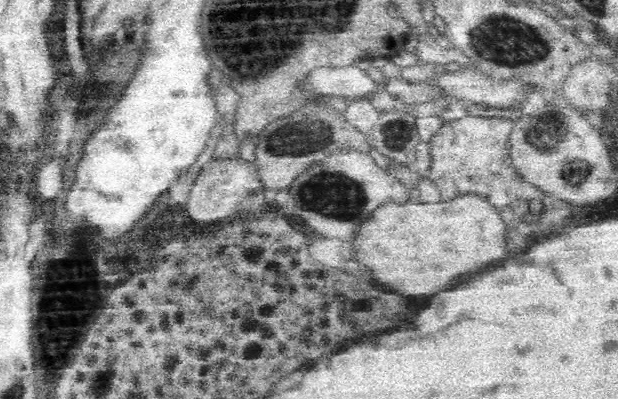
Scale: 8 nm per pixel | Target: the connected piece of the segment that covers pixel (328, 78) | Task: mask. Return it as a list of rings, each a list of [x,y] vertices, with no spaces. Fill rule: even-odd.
[[[356,64],[316,69],[310,72],[310,77],[306,77],[306,81],[308,83],[304,83],[304,86],[308,89],[316,89],[323,95],[334,95],[348,100],[364,98],[366,95],[374,95],[385,90],[383,82],[376,82],[366,68]]]

